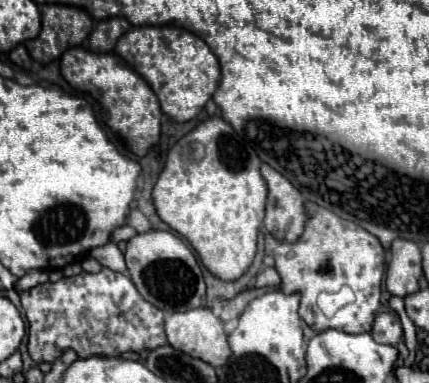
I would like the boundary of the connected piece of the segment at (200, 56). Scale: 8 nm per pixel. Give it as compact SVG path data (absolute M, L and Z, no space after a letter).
M179 28L129 30L119 38L115 54L127 60L127 64L147 80L161 102L161 110L175 122L193 120L213 96L221 78L219 62L209 46L201 38Z

